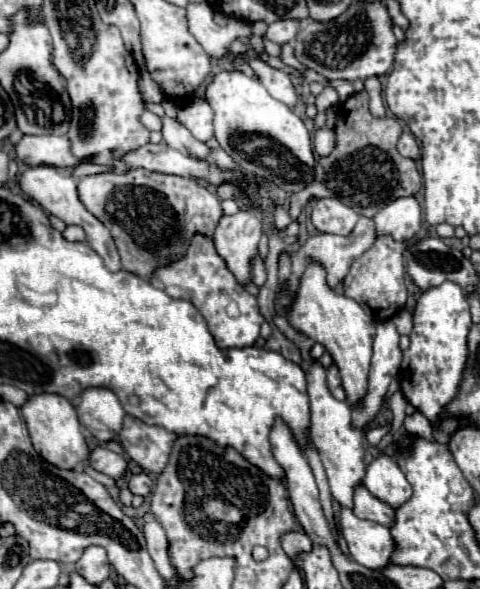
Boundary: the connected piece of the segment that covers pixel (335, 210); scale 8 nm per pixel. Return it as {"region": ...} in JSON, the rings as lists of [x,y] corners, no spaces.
{"region":[[[318,199],[312,207],[310,219],[320,233],[350,235],[360,215],[354,209],[340,203],[338,199]]]}

